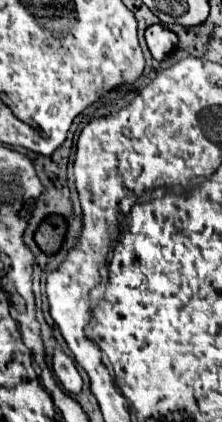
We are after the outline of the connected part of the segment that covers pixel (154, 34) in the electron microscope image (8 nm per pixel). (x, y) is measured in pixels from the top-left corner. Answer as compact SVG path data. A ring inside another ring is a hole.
M152 25L146 29L146 43L156 61L166 59L178 45L178 37L164 25Z

